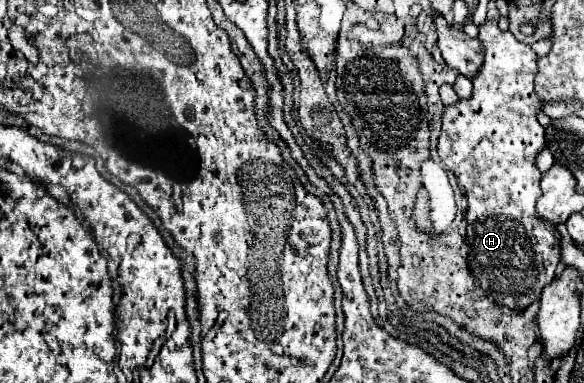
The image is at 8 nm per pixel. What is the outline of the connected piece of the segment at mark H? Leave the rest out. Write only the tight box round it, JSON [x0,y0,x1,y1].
[436,20,560,312]

